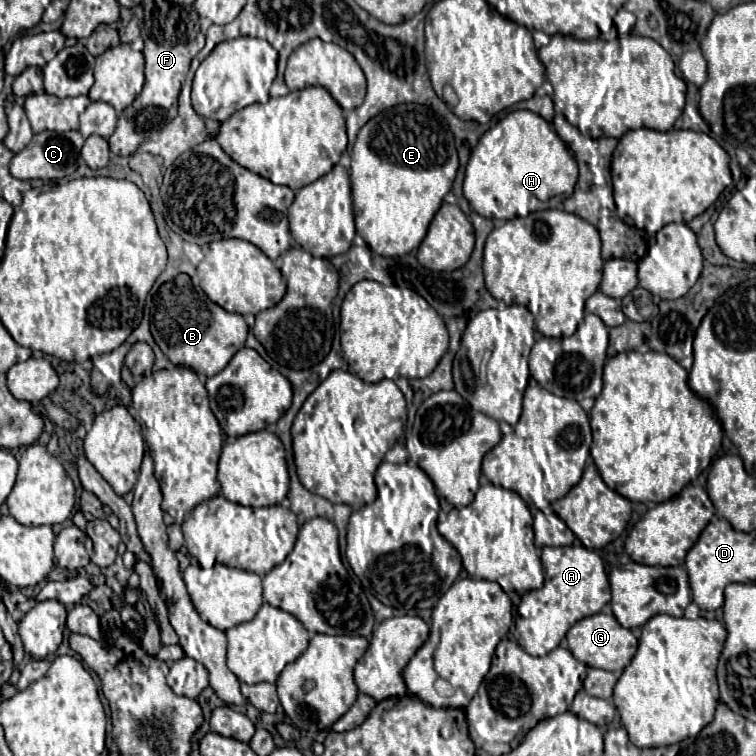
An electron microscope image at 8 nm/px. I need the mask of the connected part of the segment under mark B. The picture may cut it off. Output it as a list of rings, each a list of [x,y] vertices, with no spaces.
[[[185,273],[163,283],[155,295],[151,309],[151,335],[155,343],[173,365],[191,367],[197,375],[217,375],[229,363],[231,355],[245,345],[247,329],[243,315],[229,313],[213,303]]]

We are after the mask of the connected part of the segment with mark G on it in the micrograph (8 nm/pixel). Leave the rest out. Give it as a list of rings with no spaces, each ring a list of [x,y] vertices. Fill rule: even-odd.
[[[597,613],[597,615],[577,621],[567,631],[567,645],[569,645],[569,651],[587,667],[607,669],[615,675],[619,675],[623,671],[623,667],[627,667],[627,663],[631,663],[631,659],[637,651],[637,639],[633,637],[633,633],[629,629],[621,627],[613,615],[605,615],[605,613]]]

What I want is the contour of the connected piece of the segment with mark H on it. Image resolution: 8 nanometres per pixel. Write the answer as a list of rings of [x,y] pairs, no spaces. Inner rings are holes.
[[[511,111],[489,129],[469,157],[463,195],[469,205],[487,219],[513,219],[541,209],[557,209],[573,193],[577,161],[551,129],[533,111]]]

